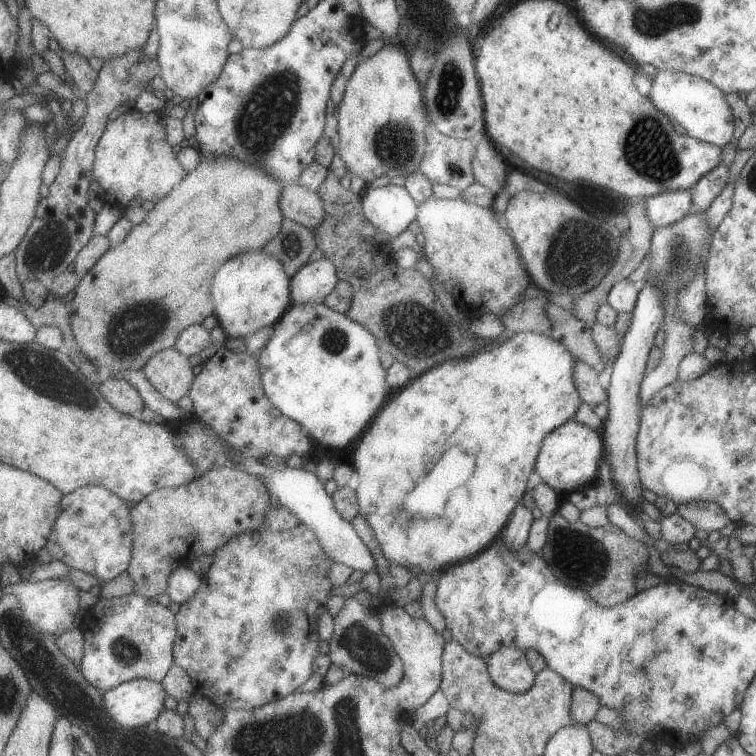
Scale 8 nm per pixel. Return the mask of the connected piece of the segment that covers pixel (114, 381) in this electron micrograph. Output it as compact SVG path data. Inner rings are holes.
M111 376L99 387L105 398L122 413L136 416L146 406L144 397L127 379Z

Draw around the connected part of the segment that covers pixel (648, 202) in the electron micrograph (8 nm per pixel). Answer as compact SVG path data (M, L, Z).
M691 188L665 191L644 200L646 217L653 228L662 227L681 220L693 212Z

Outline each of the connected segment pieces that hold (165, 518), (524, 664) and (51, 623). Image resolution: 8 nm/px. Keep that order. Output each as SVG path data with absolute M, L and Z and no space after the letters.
M222 468L204 474L187 484L178 487L167 487L152 492L140 503L132 506L131 516L134 525L134 553L130 575L135 579L137 588L135 594L155 598L161 592L167 592L170 576L177 567L190 565L195 556L209 554L228 540L258 529L264 523L266 512L274 505L272 494L261 478L243 469Z
M502 648L487 659L487 664L495 684L506 691L521 694L535 682L535 670L521 649Z
M68 578L42 580L37 582L23 581L11 586L11 592L19 597L24 617L31 621L38 629L55 636L62 635L73 627L73 622L79 614L81 595L83 592Z

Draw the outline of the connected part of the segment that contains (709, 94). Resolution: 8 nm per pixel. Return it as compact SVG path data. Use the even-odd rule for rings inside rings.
M672 70L657 71L651 79L647 98L670 122L682 126L687 135L721 148L731 140L733 115L720 88L701 77Z

